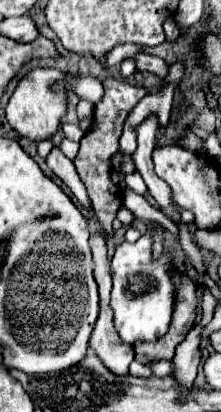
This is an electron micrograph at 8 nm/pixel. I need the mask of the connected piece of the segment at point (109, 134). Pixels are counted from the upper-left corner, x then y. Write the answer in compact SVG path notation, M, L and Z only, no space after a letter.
M110 77L104 81L104 97L102 101L96 103L94 107L94 115L102 115L102 119L96 119L94 129L90 129L82 139L80 139L80 151L74 159L76 171L82 179L82 183L86 185L90 203L92 203L92 211L98 219L98 223L102 225L104 233L108 237L114 237L114 227L112 221L116 219L118 209L122 207L122 191L112 183L112 157L118 153L118 139L122 133L122 125L128 117L128 113L134 109L134 105L148 93L146 87L136 85L136 83L128 83L122 77Z

